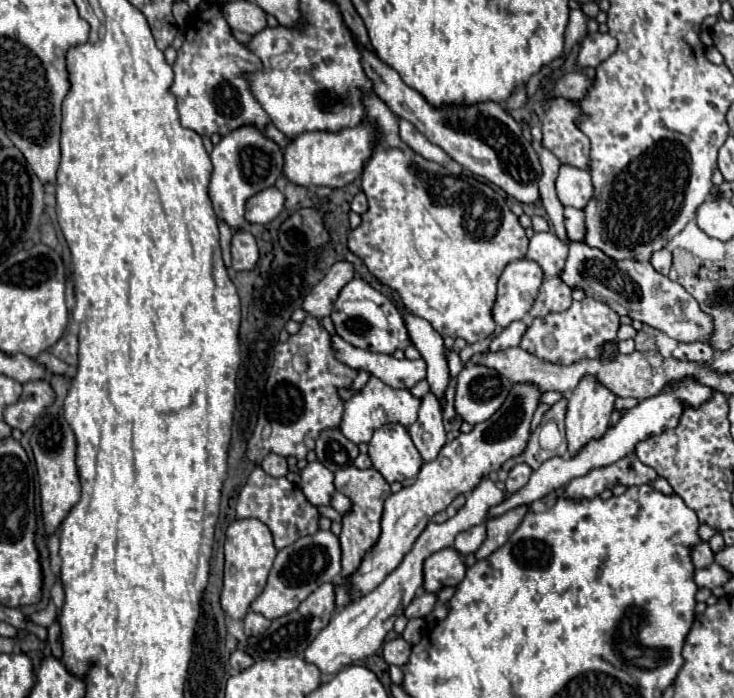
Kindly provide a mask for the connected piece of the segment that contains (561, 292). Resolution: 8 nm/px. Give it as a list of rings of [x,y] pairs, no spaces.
[[[561,277],[543,279],[543,285],[539,289],[539,297],[535,299],[531,307],[531,317],[545,317],[555,311],[565,311],[571,305],[571,289],[563,283]]]

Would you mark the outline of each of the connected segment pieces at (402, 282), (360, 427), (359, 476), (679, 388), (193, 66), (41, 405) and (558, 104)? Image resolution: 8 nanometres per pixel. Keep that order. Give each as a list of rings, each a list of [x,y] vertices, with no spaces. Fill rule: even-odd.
[[[367,95],[365,97],[365,109],[367,109],[367,119],[369,121],[375,121],[375,127],[379,129],[379,145],[375,147],[375,153],[371,155],[371,159],[367,161],[365,169],[363,169],[363,193],[367,195],[367,211],[361,215],[361,225],[357,229],[353,229],[349,235],[347,235],[347,247],[351,253],[355,253],[357,257],[363,259],[363,263],[367,265],[369,273],[379,279],[383,285],[387,285],[389,289],[393,289],[399,297],[401,297],[401,303],[405,305],[405,309],[415,315],[415,317],[423,317],[427,319],[433,329],[443,335],[443,337],[463,337],[467,343],[477,343],[485,337],[489,337],[493,331],[495,331],[495,321],[491,321],[491,305],[495,301],[495,289],[497,289],[497,279],[501,275],[501,271],[505,269],[507,263],[511,261],[517,261],[517,259],[523,259],[525,253],[527,253],[527,235],[525,235],[525,229],[519,225],[519,219],[517,215],[511,213],[511,209],[507,207],[505,199],[495,191],[491,189],[487,183],[483,181],[477,181],[473,175],[453,175],[451,171],[447,171],[443,165],[439,163],[433,163],[429,159],[423,159],[419,157],[417,153],[413,153],[409,149],[407,143],[401,141],[399,137],[399,119],[391,113],[391,109],[387,109],[387,105],[377,97],[377,95]]]
[[[371,377],[369,383],[353,399],[345,401],[345,413],[343,413],[341,433],[349,441],[353,441],[353,443],[359,445],[359,443],[369,443],[371,437],[373,437],[373,429],[377,429],[379,425],[401,423],[401,425],[409,427],[411,421],[415,421],[415,417],[417,417],[419,401],[421,399],[415,399],[409,391],[405,391],[405,389],[391,389],[389,385],[385,385],[377,377]]]
[[[347,467],[339,469],[335,473],[335,487],[339,493],[347,495],[353,501],[353,511],[343,517],[343,531],[341,531],[341,549],[343,549],[343,579],[349,579],[361,565],[365,553],[373,549],[381,535],[381,513],[383,513],[383,503],[391,495],[389,483],[383,479],[383,475],[377,469],[357,469],[357,467]]]
[[[685,377],[685,379],[679,379],[679,381],[671,381],[663,387],[661,393],[653,395],[653,397],[647,397],[643,401],[639,401],[635,407],[631,409],[625,409],[619,417],[619,421],[615,425],[611,425],[605,435],[601,435],[599,439],[591,439],[587,445],[583,445],[577,455],[565,459],[565,457],[553,457],[549,461],[545,461],[537,471],[533,471],[529,483],[525,487],[521,487],[519,491],[507,495],[499,505],[491,507],[487,517],[493,519],[493,517],[501,517],[505,515],[507,511],[515,509],[515,507],[529,507],[531,503],[543,499],[545,495],[565,487],[571,479],[575,477],[581,477],[581,475],[587,475],[591,469],[597,469],[597,467],[605,467],[605,465],[611,465],[619,459],[623,459],[625,455],[633,453],[635,451],[635,445],[643,439],[649,439],[653,435],[659,435],[667,429],[673,429],[679,425],[679,419],[681,419],[681,413],[683,409],[697,409],[699,405],[703,405],[705,401],[709,401],[711,397],[715,395],[715,389],[703,385],[699,379],[695,377]]]
[[[209,7],[207,11],[199,13],[195,17],[195,23],[191,23],[191,27],[187,29],[185,43],[177,51],[177,61],[173,65],[175,81],[171,91],[177,97],[181,125],[207,137],[213,133],[227,135],[239,125],[255,125],[263,129],[263,133],[267,133],[267,137],[271,137],[275,143],[287,147],[291,139],[275,129],[243,79],[243,73],[255,71],[257,65],[259,59],[251,51],[247,51],[245,45],[233,39],[219,7]]]
[[[39,379],[39,381],[29,381],[25,383],[27,387],[27,399],[19,399],[15,405],[9,405],[3,413],[3,419],[21,431],[27,431],[33,427],[35,419],[55,401],[55,391],[49,383],[49,379]]]
[[[555,99],[543,121],[543,145],[557,155],[561,163],[569,163],[581,169],[587,169],[589,161],[589,141],[575,127],[575,119],[583,117],[579,109],[567,99]]]

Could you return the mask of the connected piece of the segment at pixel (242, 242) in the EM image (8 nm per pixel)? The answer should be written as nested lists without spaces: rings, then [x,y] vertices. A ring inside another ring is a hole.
[[[245,229],[233,231],[233,237],[231,237],[231,265],[233,265],[233,269],[235,271],[253,269],[257,259],[259,259],[259,251],[255,245],[255,237]]]

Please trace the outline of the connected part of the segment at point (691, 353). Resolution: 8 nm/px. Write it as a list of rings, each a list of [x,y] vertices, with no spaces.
[[[679,343],[679,347],[673,351],[673,357],[679,361],[695,361],[695,363],[707,363],[715,355],[713,347],[707,343]]]

